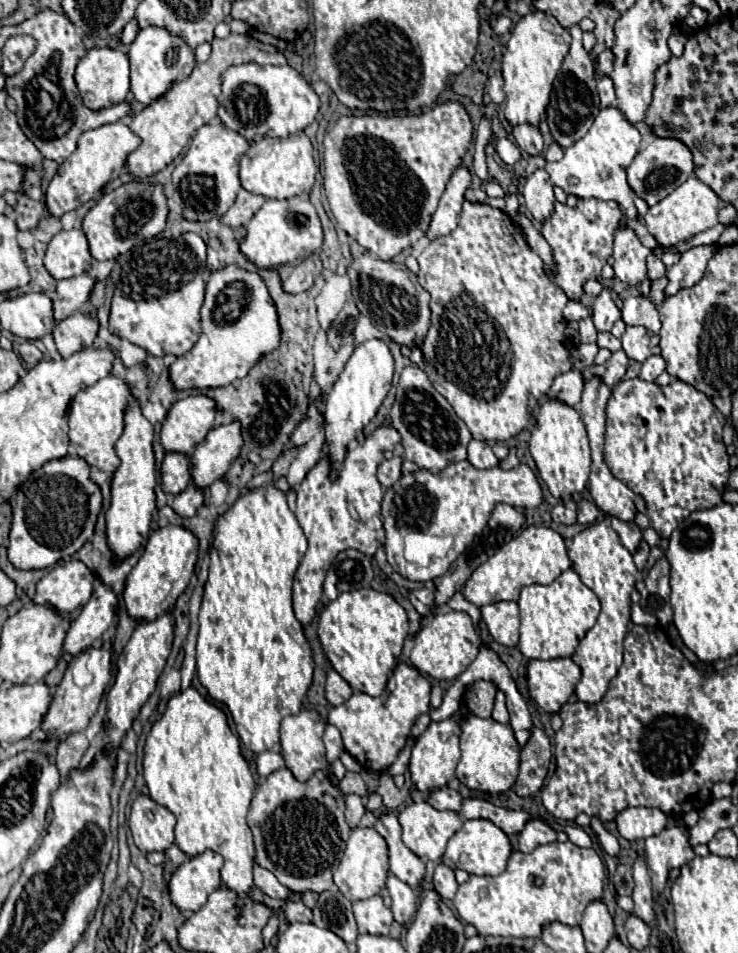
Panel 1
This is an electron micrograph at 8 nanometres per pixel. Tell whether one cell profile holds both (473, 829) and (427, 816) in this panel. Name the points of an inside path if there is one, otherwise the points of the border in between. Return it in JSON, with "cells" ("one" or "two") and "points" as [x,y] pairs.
{"cells":"two","points":[[441,863],[442,856],[446,851],[447,843],[450,841],[450,838],[456,832],[458,832],[460,828],[462,828],[463,819]]}

